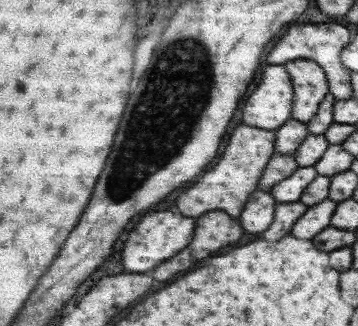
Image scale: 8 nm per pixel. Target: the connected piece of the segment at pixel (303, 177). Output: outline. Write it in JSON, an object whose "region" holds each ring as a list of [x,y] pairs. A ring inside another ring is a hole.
{"region":[[[314,166],[300,167],[289,178],[272,187],[272,196],[277,203],[298,202],[304,189],[319,176]]]}

